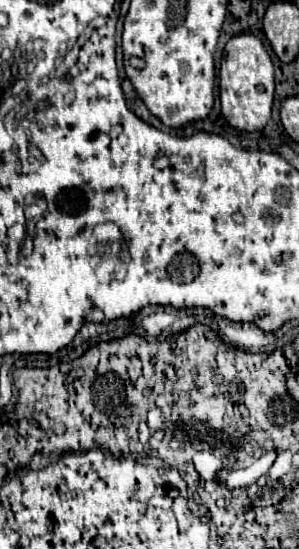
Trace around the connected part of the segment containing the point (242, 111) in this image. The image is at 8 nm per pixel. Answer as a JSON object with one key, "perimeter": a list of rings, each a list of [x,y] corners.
{"perimeter":[[[252,33],[234,35],[226,47],[220,65],[220,103],[226,121],[240,131],[262,129],[272,113],[274,101],[274,65],[262,41]]]}

